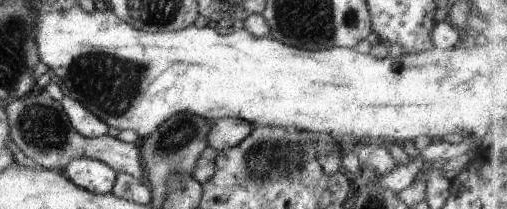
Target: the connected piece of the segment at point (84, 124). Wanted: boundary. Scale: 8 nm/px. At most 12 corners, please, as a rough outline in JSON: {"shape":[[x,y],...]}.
{"shape":[[67,95],[62,108],[75,131],[97,138],[110,127]]}

